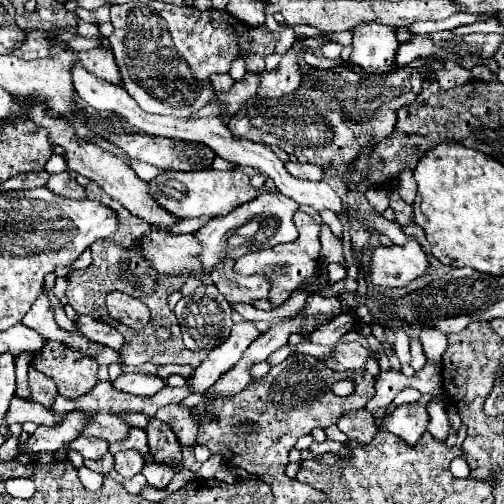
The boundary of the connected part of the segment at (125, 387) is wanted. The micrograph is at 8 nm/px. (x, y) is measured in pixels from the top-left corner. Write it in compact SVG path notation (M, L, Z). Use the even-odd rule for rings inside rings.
M121 373L115 381L113 387L131 395L141 395L149 397L155 395L165 387L165 381L157 375L147 375L147 373Z

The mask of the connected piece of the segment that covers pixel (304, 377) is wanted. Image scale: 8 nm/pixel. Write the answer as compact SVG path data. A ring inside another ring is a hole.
M293 353L283 363L271 367L271 371L257 381L251 381L241 393L231 397L219 397L207 405L205 421L199 425L197 445L205 445L213 455L221 455L227 467L243 467L249 475L259 475L271 487L279 487L285 481L285 469L289 465L289 451L297 439L309 435L315 427L327 429L339 421L341 415L365 407L375 395L375 381L365 373L339 373L329 369L321 359L311 355ZM343 379L353 379L355 399L339 397L331 391L331 385ZM241 421L255 421L257 433L251 437L239 437L233 433L233 425Z

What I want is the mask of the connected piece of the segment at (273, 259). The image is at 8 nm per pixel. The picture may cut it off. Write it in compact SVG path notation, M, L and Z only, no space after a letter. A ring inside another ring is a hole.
M297 211L295 217L295 227L299 231L299 237L293 241L293 243L283 243L283 245L275 245L275 247L269 247L269 249L257 249L257 251L251 251L251 253L245 253L243 257L239 257L235 261L235 269L241 273L241 275L253 275L253 273L265 273L269 275L271 279L271 295L269 295L269 301L273 305L281 305L289 299L291 291L305 279L309 277L317 267L319 267L319 249L321 249L321 241L319 241L319 225L303 211Z

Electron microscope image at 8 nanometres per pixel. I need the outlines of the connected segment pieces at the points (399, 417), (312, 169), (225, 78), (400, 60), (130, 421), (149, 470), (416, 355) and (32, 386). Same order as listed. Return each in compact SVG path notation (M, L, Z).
M424 394L415 403L399 405L389 417L383 419L383 429L403 437L407 443L417 443L429 423L429 415L427 415L425 405L432 399L430 394Z
M287 161L285 163L285 169L293 175L293 177L299 177L299 179L307 179L307 181L321 181L323 177L323 169L317 167L317 165L311 165L311 163L299 163L299 161Z
M225 73L225 75L213 75L211 77L211 85L213 85L213 91L221 93L221 91L227 91L233 85L233 79L231 79L229 73Z
M437 31L437 33L427 33L427 35L413 35L409 41L405 43L399 43L399 49L397 49L397 55L395 55L395 65L399 67L405 67L409 65L411 61L419 59L419 57L431 57L431 55L437 55L439 59L447 59L447 61L453 61L465 69L473 69L475 65L487 65L491 69L493 65L493 55L497 45L501 45L503 41L503 35L495 35L495 33L471 33L471 35L463 35L461 39L457 39L457 35L453 35L451 31Z
M129 411L129 413L119 413L119 417L121 417L127 425L131 425L131 427L141 427L141 429L145 429L145 425L147 425L147 415L143 415L143 413Z
M153 461L149 465L143 467L143 475L147 479L149 485L153 485L155 489L165 489L169 485L169 481L175 477L179 467L175 467L173 461L167 461L167 463L159 463L159 461Z
M411 337L411 367L419 371L419 369L423 369L425 363L427 363L427 359L425 359L425 353L423 353L419 337Z
M29 367L29 375L27 375L27 385L29 385L29 391L31 391L31 399L45 405L45 407L51 407L55 397L57 397L57 387L53 383L53 379L49 379L47 375L39 373L35 367Z

